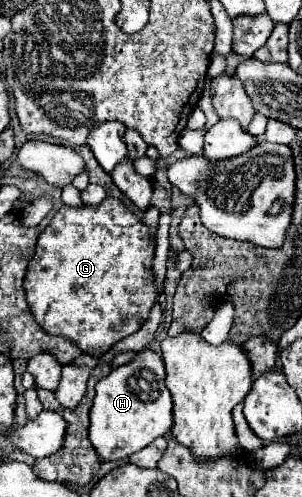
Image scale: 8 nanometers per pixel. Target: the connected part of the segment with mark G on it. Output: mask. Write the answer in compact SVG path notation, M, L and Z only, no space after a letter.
M106 198L98 206L62 206L38 236L36 254L24 278L24 292L32 316L48 332L66 336L80 346L82 352L102 356L116 342L140 330L156 300L152 280L154 246L150 244L148 226L142 224L120 200Z

